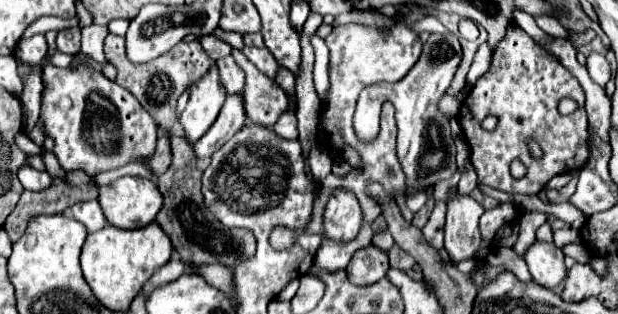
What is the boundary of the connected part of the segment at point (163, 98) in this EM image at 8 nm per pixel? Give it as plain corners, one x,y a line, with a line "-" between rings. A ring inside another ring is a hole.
109,33
105,37
105,57
117,69
115,83
129,89
139,99
143,109
153,117
155,125
159,129
165,129
165,131
169,131
177,121
177,99
179,99
179,95
183,91
187,91
193,83
197,83
215,65
215,61
205,55
205,51
201,49
197,39
191,43
181,41
173,49
169,49
165,55
161,55
149,63
135,65
125,55
125,37

